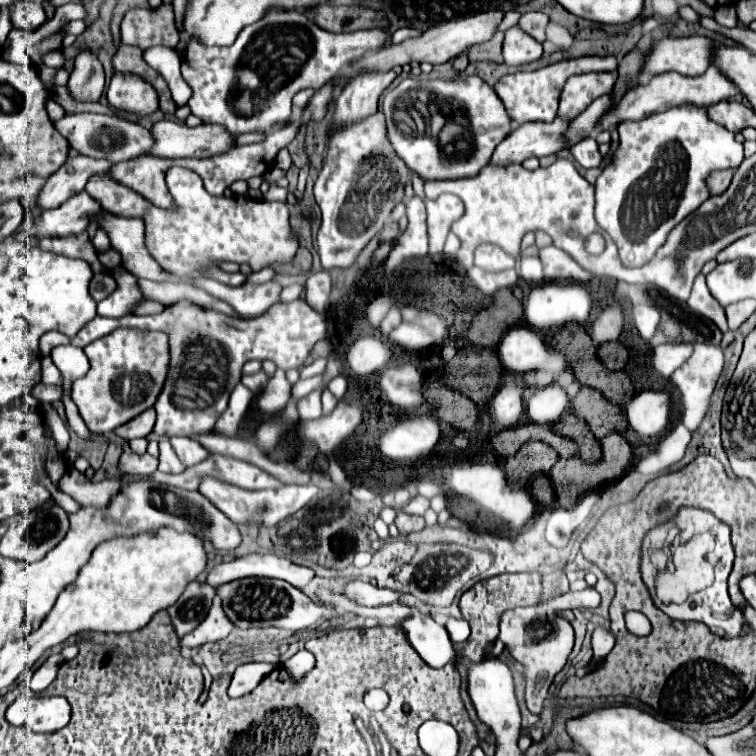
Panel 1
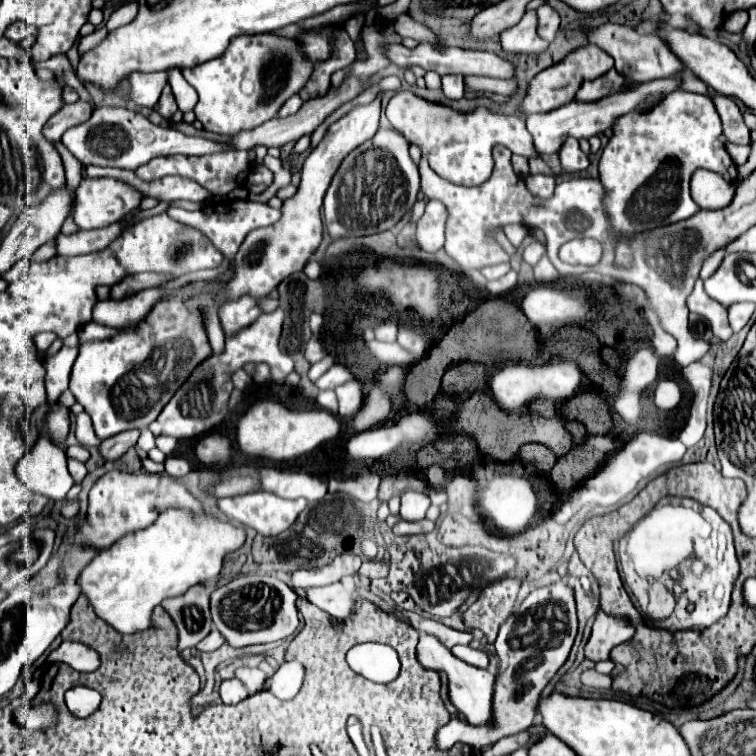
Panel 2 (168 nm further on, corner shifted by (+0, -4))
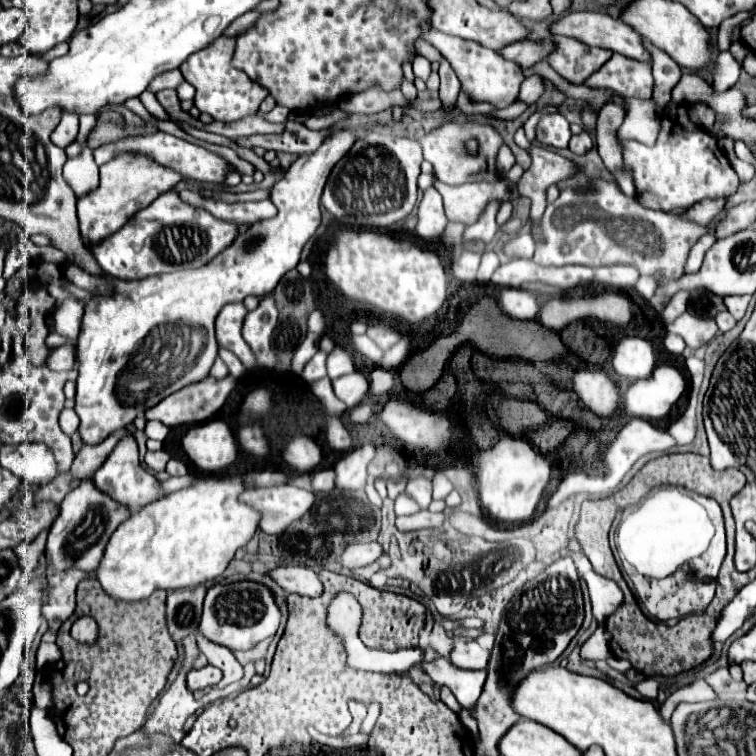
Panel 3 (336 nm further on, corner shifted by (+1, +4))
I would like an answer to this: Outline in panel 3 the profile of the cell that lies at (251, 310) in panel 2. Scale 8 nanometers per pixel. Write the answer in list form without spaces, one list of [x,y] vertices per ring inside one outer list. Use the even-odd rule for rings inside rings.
[[[231,302],[223,306],[215,322],[215,332],[217,332],[219,346],[231,350],[243,362],[243,366],[251,370],[257,366],[257,360],[241,336],[245,316],[247,316],[247,308],[243,302]]]

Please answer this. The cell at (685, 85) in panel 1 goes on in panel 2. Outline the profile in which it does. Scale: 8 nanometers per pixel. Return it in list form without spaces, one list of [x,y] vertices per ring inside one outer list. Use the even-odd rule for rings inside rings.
[[[664,78],[664,80],[654,80],[654,82],[648,82],[648,84],[640,84],[632,90],[626,90],[626,92],[618,92],[618,94],[610,94],[602,100],[596,100],[596,102],[578,102],[578,100],[572,100],[556,110],[550,110],[548,114],[530,114],[528,120],[526,120],[526,128],[528,132],[532,134],[534,138],[534,146],[538,150],[538,154],[552,154],[552,152],[558,152],[558,148],[562,146],[564,138],[568,136],[574,136],[574,138],[590,138],[590,136],[596,136],[598,132],[606,132],[612,128],[614,120],[620,116],[620,114],[628,114],[634,110],[634,106],[638,106],[646,96],[666,96],[670,92],[674,92],[678,88],[678,80],[674,78]]]

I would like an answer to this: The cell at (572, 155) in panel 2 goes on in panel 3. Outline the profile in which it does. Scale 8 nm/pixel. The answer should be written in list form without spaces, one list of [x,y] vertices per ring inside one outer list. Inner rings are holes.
[[[551,114],[551,118],[543,118],[543,122],[539,122],[535,140],[541,146],[553,146],[559,150],[567,150],[569,140],[571,140],[567,118],[563,114]]]

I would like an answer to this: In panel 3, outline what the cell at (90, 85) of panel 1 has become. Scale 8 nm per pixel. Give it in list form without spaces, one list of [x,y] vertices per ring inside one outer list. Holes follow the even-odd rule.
[[[65,112],[57,128],[51,132],[51,142],[59,148],[65,148],[77,138],[77,132],[79,132],[79,116],[73,112]]]

